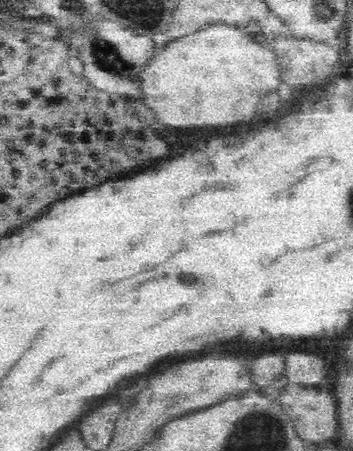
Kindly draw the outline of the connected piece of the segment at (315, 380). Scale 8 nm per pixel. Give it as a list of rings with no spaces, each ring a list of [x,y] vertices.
[[[292,352],[283,356],[285,360],[284,376],[301,385],[318,385],[326,383],[327,368],[318,356],[304,352]]]

